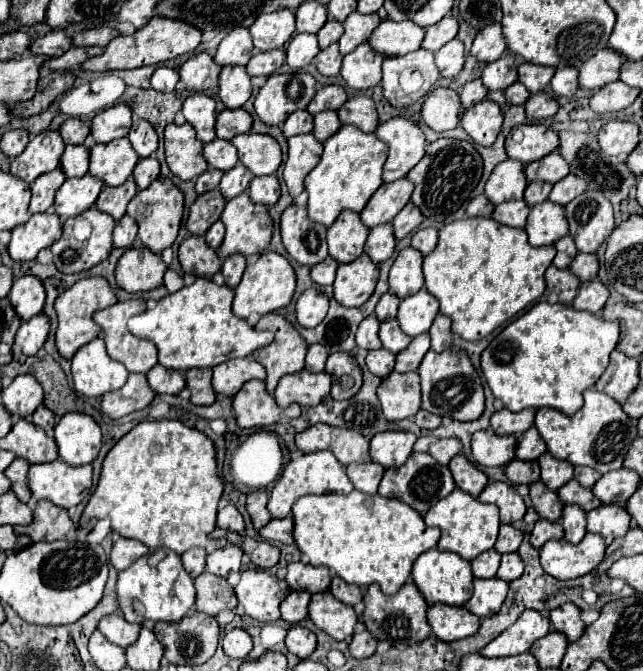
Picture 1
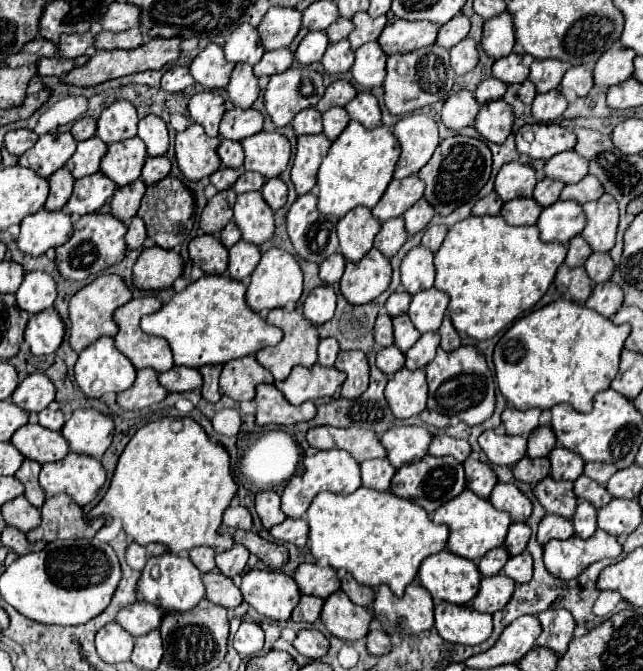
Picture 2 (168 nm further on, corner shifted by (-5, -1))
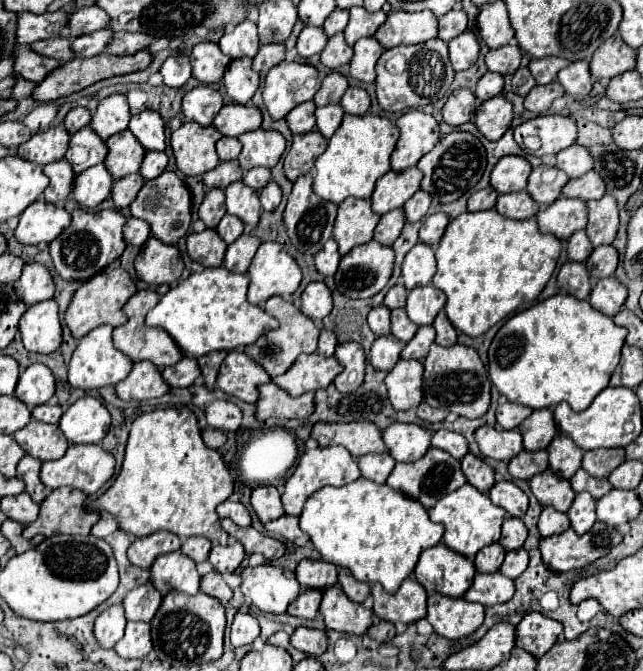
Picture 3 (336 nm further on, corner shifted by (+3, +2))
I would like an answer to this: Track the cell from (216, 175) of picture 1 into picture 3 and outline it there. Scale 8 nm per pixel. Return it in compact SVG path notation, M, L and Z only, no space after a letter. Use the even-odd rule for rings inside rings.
M237 160L221 162L217 168L213 168L211 172L203 174L203 182L209 188L223 188L225 190L231 182L241 180L241 174L243 174L243 170L241 170Z

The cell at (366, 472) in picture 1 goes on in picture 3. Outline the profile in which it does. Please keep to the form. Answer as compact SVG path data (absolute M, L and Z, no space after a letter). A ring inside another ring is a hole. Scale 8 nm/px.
M383 452L383 454L367 454L367 456L361 456L359 458L361 476L365 476L367 480L373 480L377 484L385 482L393 468L395 468L395 458L389 452Z

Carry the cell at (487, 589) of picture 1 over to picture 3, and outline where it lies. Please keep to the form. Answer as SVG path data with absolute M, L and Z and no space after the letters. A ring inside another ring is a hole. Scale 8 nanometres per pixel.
M501 572L493 574L479 574L475 576L471 588L465 592L465 600L479 602L483 606L493 606L493 604L503 604L509 602L515 594L515 584L511 578L503 576Z

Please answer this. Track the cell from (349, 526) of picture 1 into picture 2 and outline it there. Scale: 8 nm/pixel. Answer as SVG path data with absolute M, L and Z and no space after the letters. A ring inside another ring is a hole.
M359 487L351 495L323 491L315 495L303 519L309 523L309 551L317 561L351 573L357 583L367 587L387 583L397 597L415 579L421 561L445 549L449 537L449 529L435 525L419 505L367 487Z

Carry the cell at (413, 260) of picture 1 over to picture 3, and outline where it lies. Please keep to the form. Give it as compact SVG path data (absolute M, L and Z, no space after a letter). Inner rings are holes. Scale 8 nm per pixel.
M419 242L405 256L401 278L403 278L403 284L407 286L407 290L411 290L415 286L429 284L435 272L437 272L437 266L435 266L433 248L429 244Z

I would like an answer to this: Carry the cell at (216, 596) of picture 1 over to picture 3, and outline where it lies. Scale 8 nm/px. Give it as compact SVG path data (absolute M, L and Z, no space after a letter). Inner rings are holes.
M209 572L209 574L205 574L203 578L201 578L201 590L205 592L205 594L209 594L209 596L215 596L219 602L227 602L227 600L231 600L231 596L233 596L233 592L231 592L231 588L225 584L225 580L223 580L223 576L219 574L219 572Z

